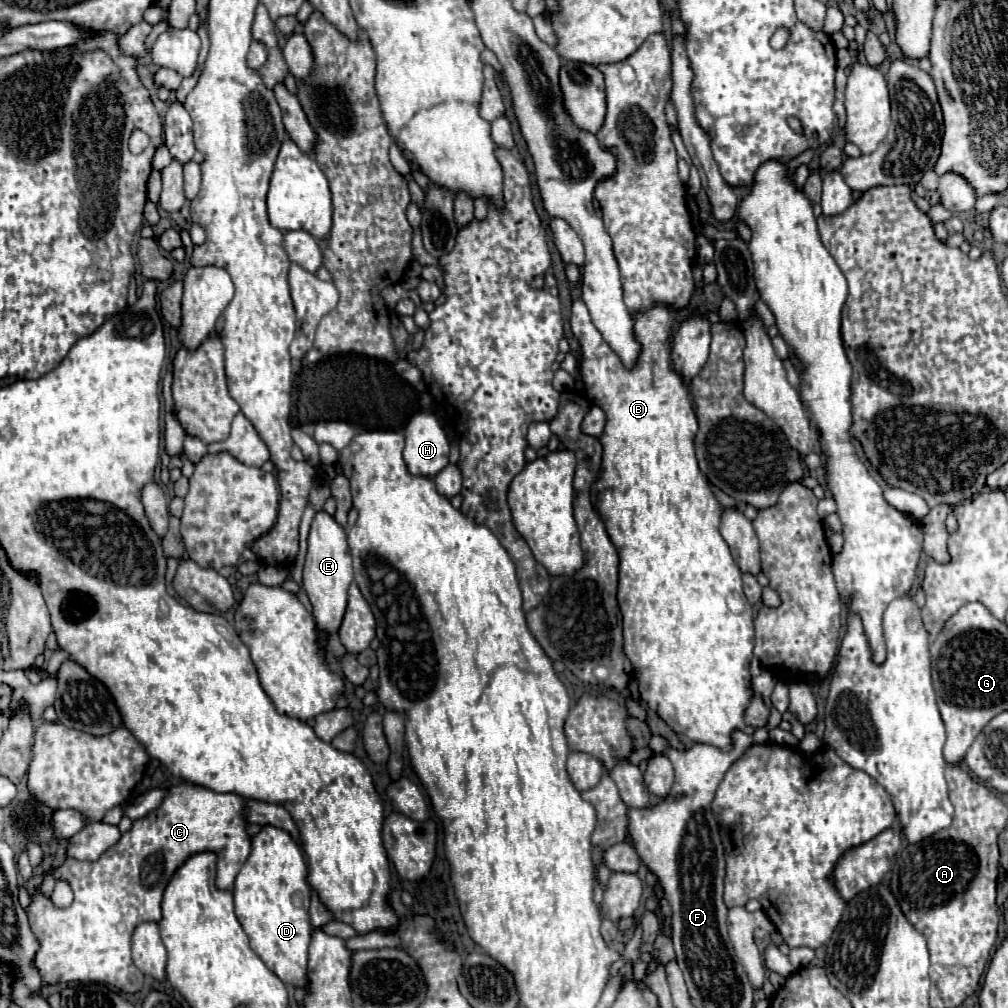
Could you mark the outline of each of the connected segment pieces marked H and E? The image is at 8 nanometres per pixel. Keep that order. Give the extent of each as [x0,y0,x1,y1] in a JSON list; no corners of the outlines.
[[404,413,448,477],[304,511,352,631]]

